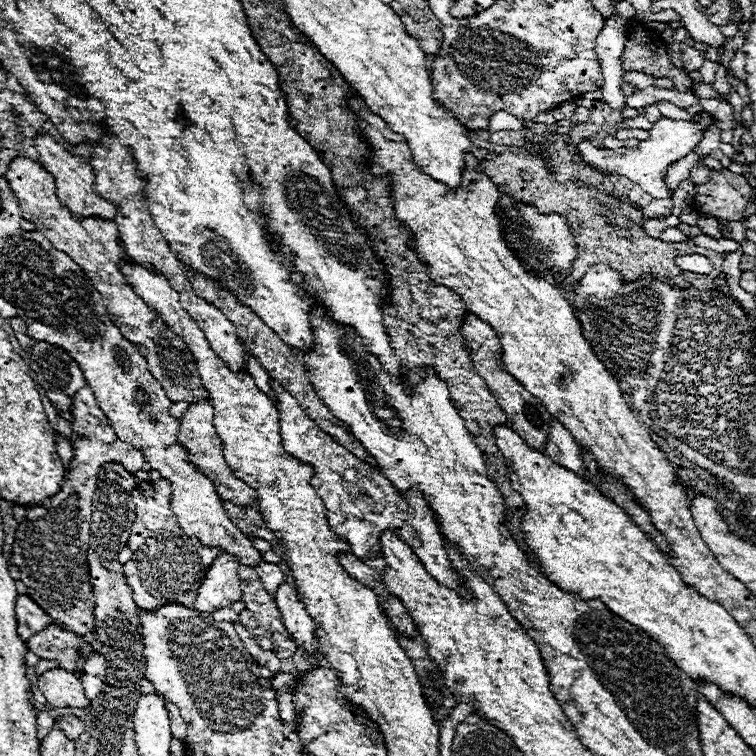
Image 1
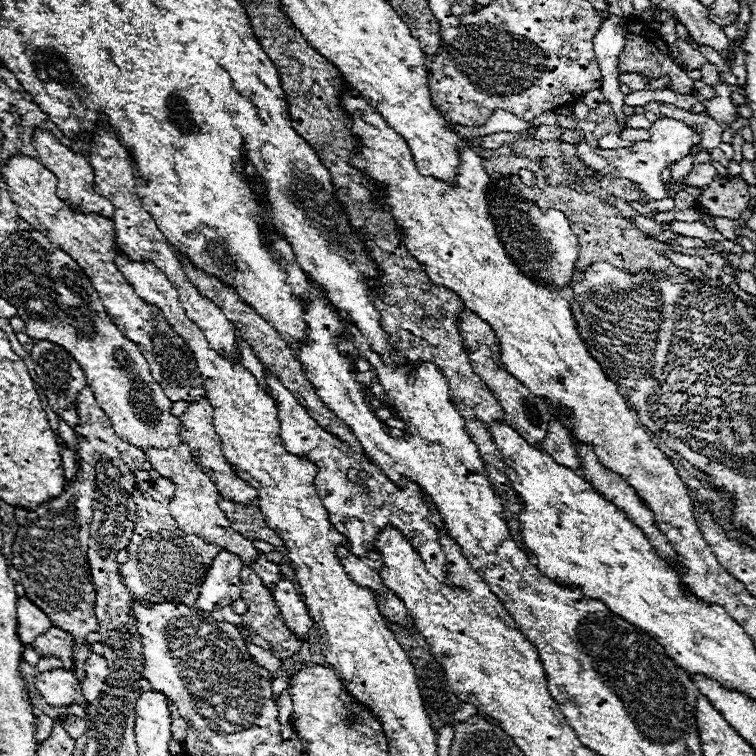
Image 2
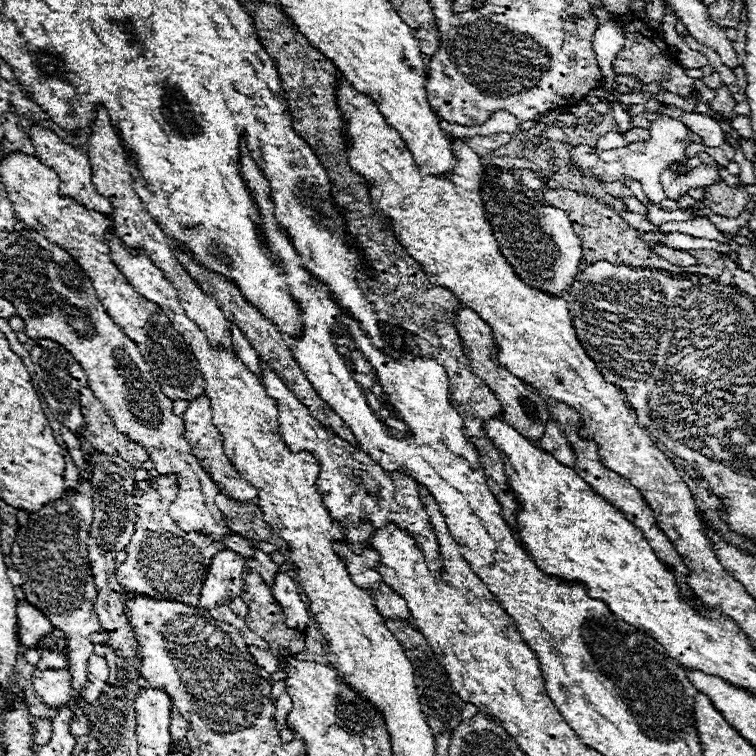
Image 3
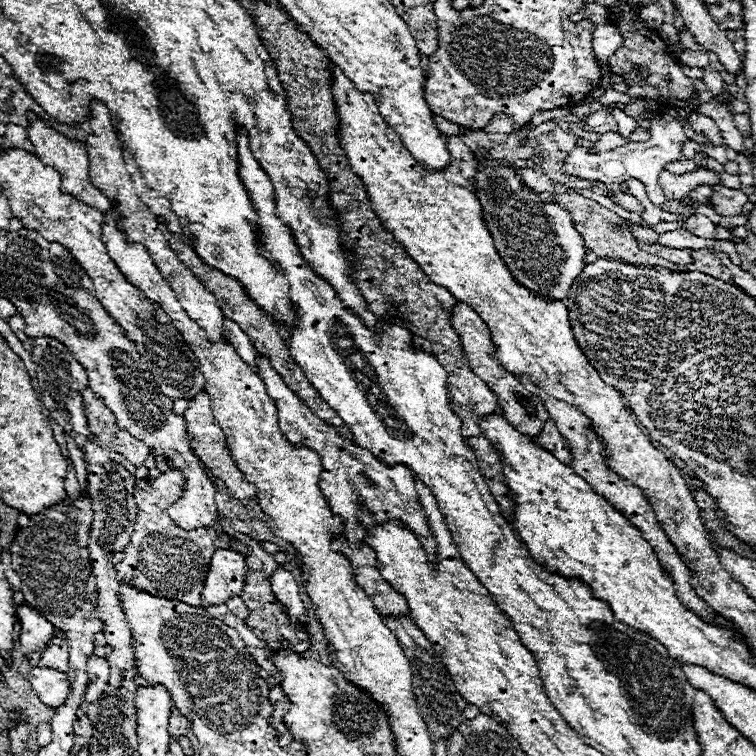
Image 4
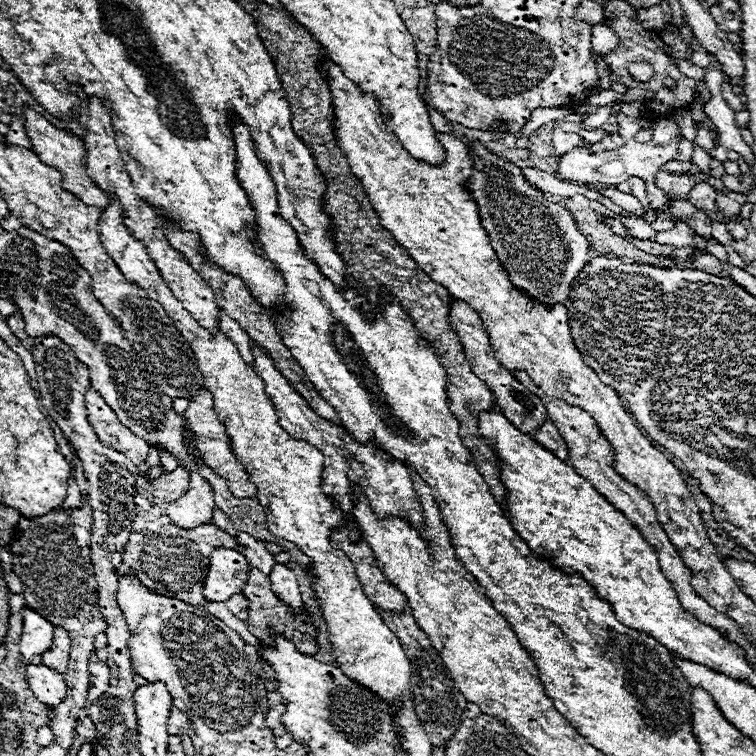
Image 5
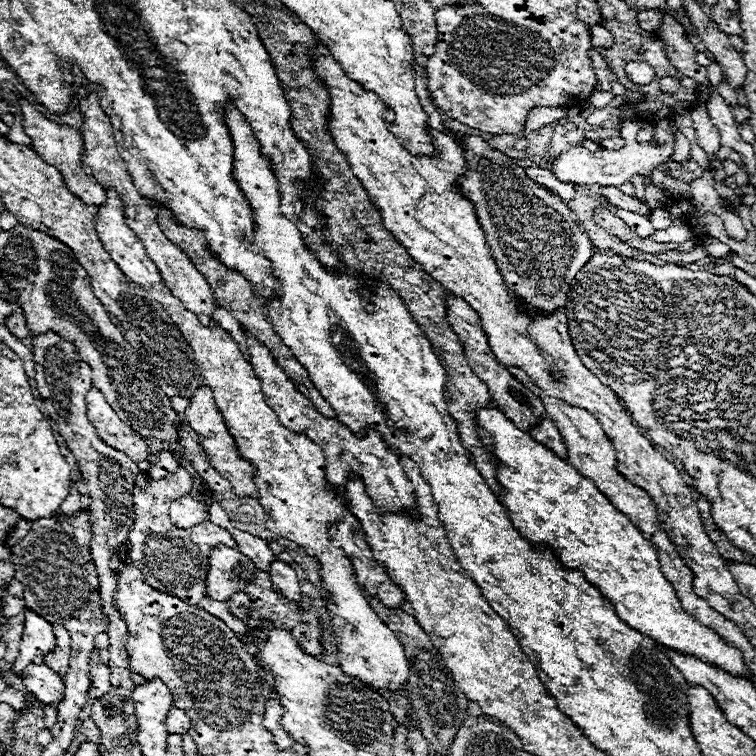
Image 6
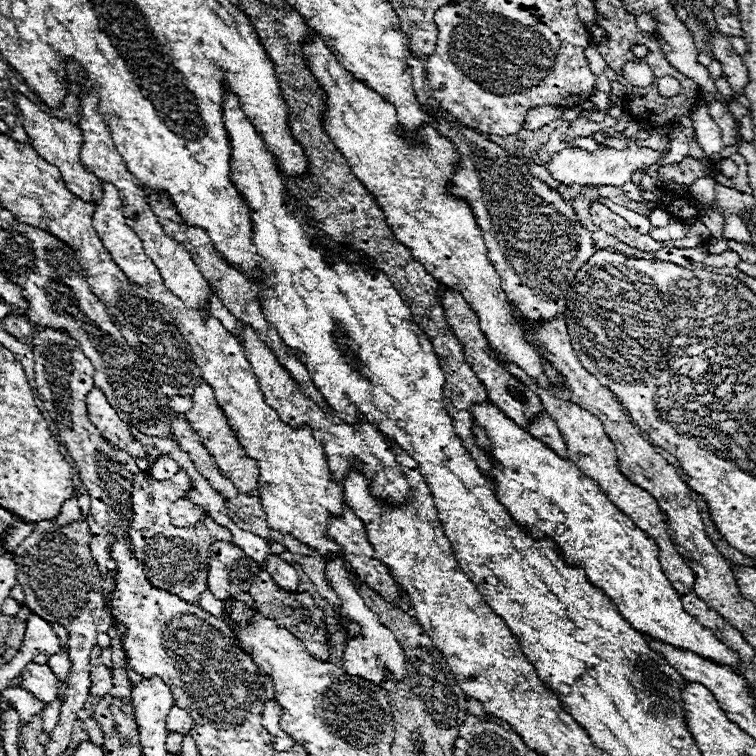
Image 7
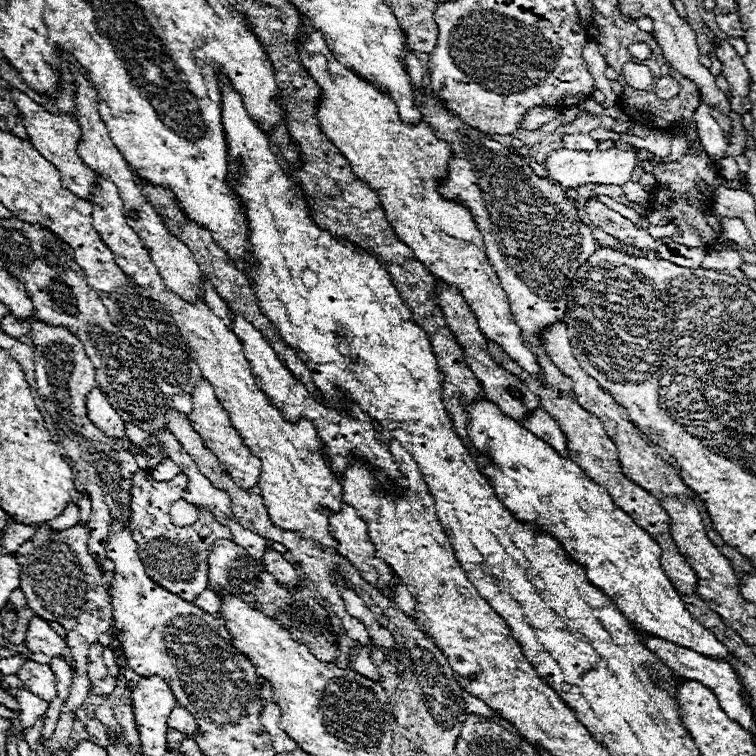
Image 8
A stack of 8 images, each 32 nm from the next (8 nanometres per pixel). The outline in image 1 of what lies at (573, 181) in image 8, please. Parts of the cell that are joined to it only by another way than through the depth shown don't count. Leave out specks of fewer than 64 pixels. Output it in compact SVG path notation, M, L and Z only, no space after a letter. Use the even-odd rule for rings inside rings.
M700 112L698 116L702 116L702 122L692 124L692 122L684 122L684 120L672 120L672 118L660 118L658 122L654 122L652 130L650 130L650 138L642 140L636 148L626 148L626 150L600 150L594 148L590 142L582 140L578 148L578 154L582 156L582 160L592 166L594 170L600 170L604 174L616 174L616 176L626 176L628 180L636 182L642 186L644 192L648 192L652 198L670 198L670 190L666 188L664 180L662 180L662 172L676 160L684 158L686 154L690 154L698 142L702 140L702 128L712 120L712 116L708 112Z

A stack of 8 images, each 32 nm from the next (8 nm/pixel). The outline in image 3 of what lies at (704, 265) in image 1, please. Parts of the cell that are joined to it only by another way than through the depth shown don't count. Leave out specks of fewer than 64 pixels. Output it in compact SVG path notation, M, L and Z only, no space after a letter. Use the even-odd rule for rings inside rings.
M656 246L658 256L664 256L666 260L670 260L676 266L695 266L700 264L699 261L684 250L674 250L674 248L666 248L666 246Z

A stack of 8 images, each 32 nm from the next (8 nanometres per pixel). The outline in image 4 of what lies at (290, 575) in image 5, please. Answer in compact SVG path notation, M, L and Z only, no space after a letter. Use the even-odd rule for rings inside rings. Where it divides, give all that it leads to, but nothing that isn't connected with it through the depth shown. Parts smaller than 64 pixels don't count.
M278 566L276 572L270 576L270 582L272 582L272 592L276 594L276 598L288 608L290 620L306 622L308 614L306 614L304 602L300 598L300 586L296 584L294 574L290 570L284 570L282 566Z

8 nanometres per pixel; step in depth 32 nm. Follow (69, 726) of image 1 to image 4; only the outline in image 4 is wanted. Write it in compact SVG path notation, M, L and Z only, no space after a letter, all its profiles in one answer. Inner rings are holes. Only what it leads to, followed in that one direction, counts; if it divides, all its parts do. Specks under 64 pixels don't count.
M78 718L74 722L74 732L78 736L92 736L94 734L94 728L92 728L92 722L88 718Z

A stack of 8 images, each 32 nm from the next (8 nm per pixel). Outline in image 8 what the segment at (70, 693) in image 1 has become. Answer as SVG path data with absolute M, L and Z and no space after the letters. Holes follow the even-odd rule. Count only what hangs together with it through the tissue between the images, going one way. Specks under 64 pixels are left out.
M28 660L26 664L22 664L18 674L20 680L26 684L26 688L38 698L50 702L56 696L56 678L48 664L38 664L34 660Z

